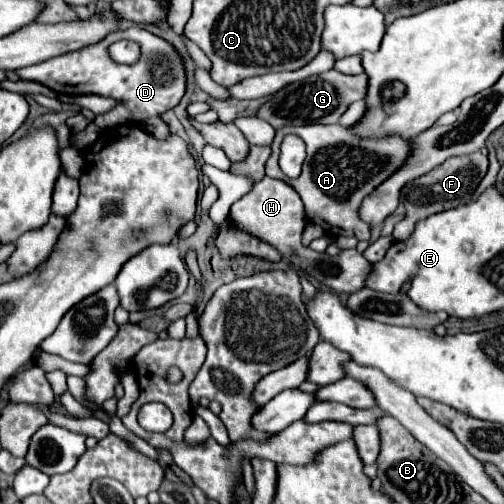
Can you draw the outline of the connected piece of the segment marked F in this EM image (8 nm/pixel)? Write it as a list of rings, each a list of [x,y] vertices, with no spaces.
[[[481,147],[479,151],[473,151],[469,155],[457,155],[457,157],[449,157],[445,163],[437,165],[433,171],[429,171],[427,175],[407,183],[403,187],[403,195],[401,195],[401,201],[407,209],[407,215],[403,217],[401,223],[395,225],[395,231],[393,231],[393,237],[397,241],[403,241],[411,235],[413,227],[417,221],[421,219],[427,219],[429,215],[435,215],[435,213],[441,213],[445,209],[453,209],[457,205],[463,205],[463,203],[469,203],[471,201],[471,195],[473,191],[477,189],[477,185],[481,183],[481,179],[485,177],[487,173],[487,167],[489,167],[489,159],[487,159],[487,147]]]

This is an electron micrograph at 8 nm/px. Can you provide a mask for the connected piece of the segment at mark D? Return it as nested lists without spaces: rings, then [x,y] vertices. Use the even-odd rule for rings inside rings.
[[[129,27],[127,31],[115,31],[109,33],[107,39],[97,41],[89,47],[69,51],[65,55],[51,57],[43,63],[29,65],[17,71],[21,79],[31,79],[39,81],[41,85],[47,85],[49,89],[65,95],[85,95],[85,93],[95,93],[95,95],[105,95],[113,97],[119,104],[103,115],[97,115],[94,123],[101,129],[111,129],[118,125],[137,123],[153,117],[153,115],[163,115],[165,111],[173,109],[179,99],[185,93],[185,71],[181,57],[175,53],[175,49],[155,37],[153,33],[139,29],[139,27]],[[119,39],[131,39],[141,43],[141,59],[135,65],[117,65],[109,59],[107,47]]]

